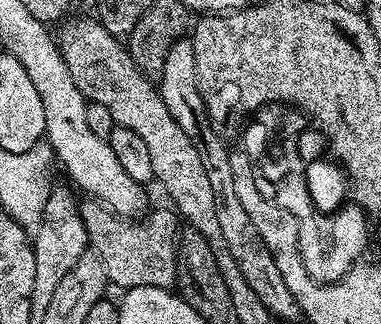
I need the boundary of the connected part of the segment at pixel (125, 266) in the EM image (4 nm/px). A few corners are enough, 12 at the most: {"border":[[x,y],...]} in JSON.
{"border":[[97,201],[86,238],[121,289],[173,288],[180,230],[173,210],[141,221]]}

